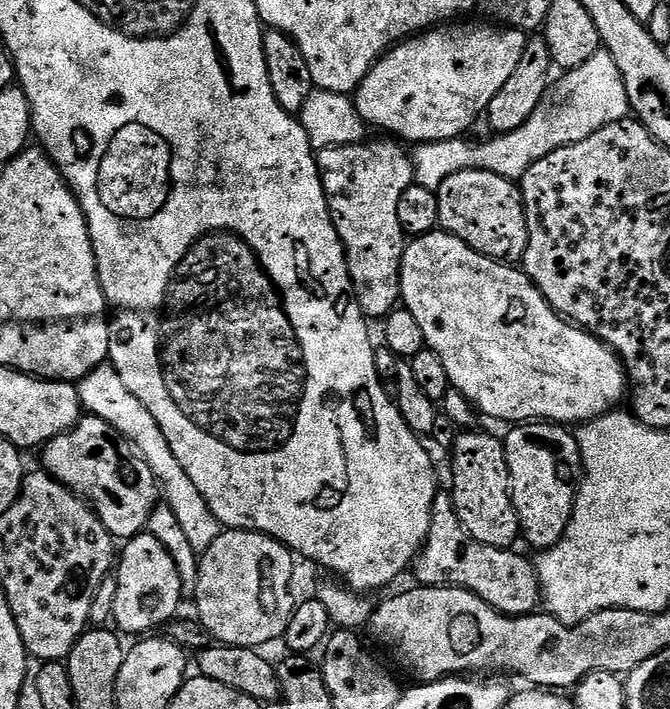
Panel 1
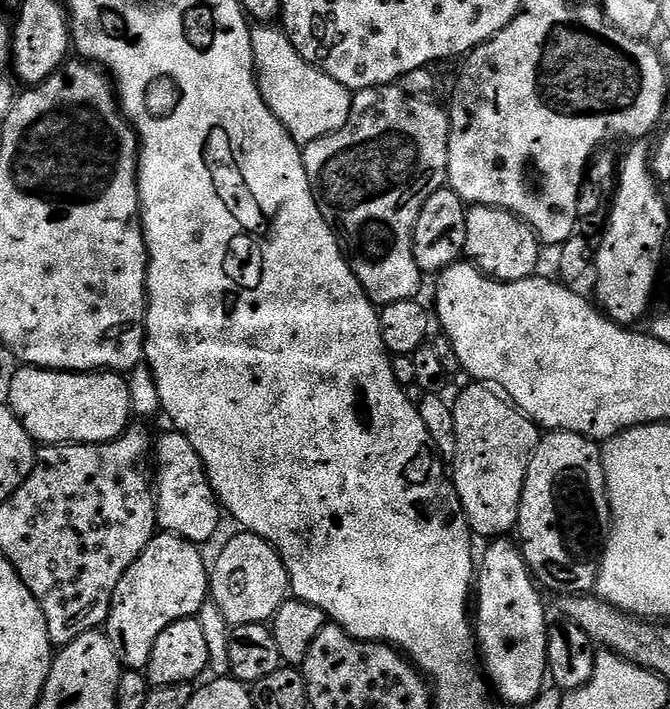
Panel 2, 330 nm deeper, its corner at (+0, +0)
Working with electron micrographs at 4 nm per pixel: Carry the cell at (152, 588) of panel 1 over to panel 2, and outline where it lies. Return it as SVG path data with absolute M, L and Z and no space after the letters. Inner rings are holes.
M157 534L142 550L142 554L122 574L122 582L118 582L118 590L114 590L114 598L110 606L110 614L106 621L106 631L114 646L114 654L121 665L128 670L144 670L148 667L148 659L154 650L154 642L158 642L158 634L179 620L190 620L199 617L204 604L210 600L210 568L204 565L204 556L197 545L180 536Z

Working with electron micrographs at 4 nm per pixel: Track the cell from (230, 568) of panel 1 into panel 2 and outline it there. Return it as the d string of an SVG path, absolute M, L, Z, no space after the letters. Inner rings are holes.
M237 531L237 536L232 536L224 544L224 549L216 556L216 565L210 568L210 596L222 610L229 625L264 624L271 621L272 615L281 608L285 600L289 599L290 589L286 566L282 562L279 552L272 548L262 538L253 532Z

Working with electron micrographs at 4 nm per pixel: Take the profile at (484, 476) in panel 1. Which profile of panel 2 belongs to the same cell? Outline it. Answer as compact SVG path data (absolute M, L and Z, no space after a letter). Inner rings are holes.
M480 382L469 385L452 407L456 456L450 461L450 479L473 533L504 538L519 525L526 470L542 432L499 391Z

